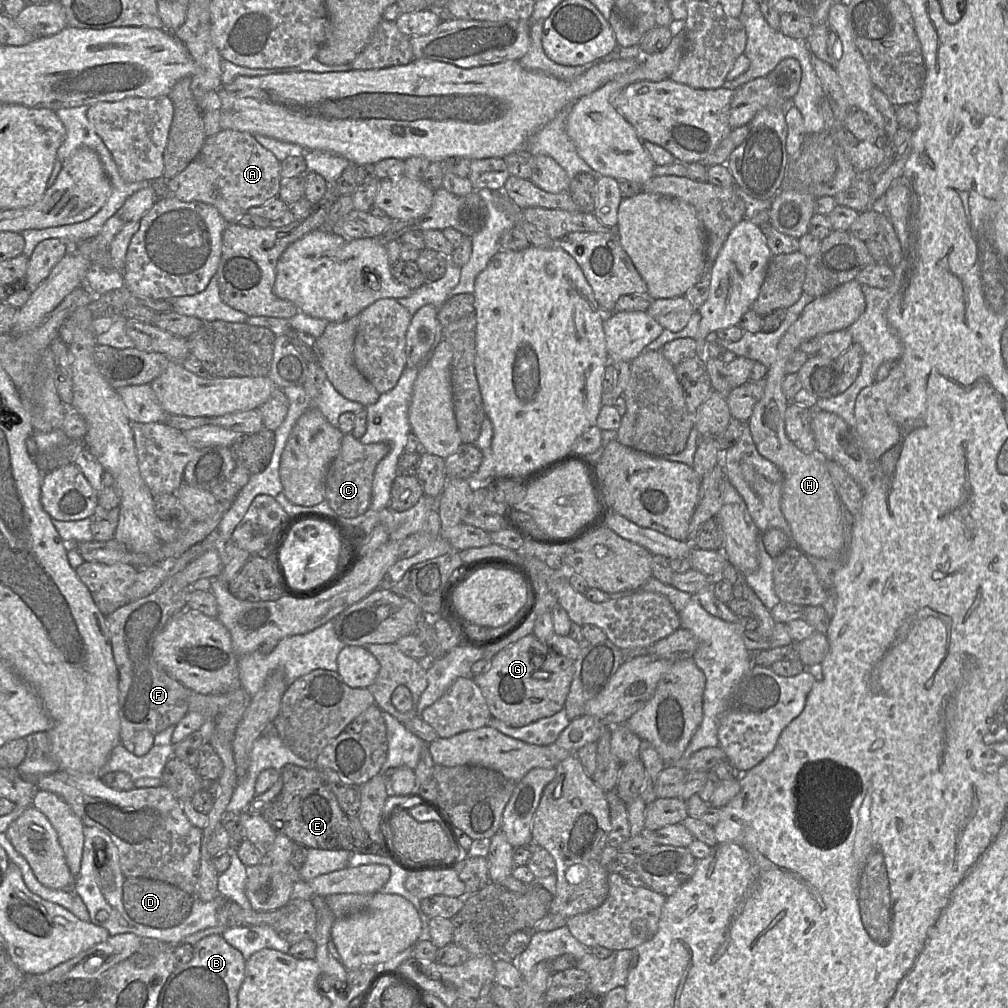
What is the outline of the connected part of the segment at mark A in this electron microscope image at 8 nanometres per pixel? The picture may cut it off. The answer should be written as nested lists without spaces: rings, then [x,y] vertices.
[[[222,129],[207,137],[196,158],[179,174],[166,180],[168,193],[184,202],[204,202],[214,206],[227,223],[237,223],[251,207],[262,206],[278,197],[282,184],[281,162],[248,132]]]

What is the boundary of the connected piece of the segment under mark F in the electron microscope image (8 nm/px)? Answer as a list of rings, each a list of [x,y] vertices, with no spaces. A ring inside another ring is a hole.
[[[196,544],[176,559],[168,561],[169,576],[164,582],[145,598],[129,602],[106,616],[110,635],[113,658],[118,670],[118,704],[120,718],[120,744],[134,754],[133,738],[139,731],[147,730],[153,735],[175,726],[189,711],[188,698],[194,692],[170,676],[153,659],[152,642],[169,620],[180,611],[186,609],[187,586],[183,586],[183,570],[186,566],[203,553],[202,544]]]

